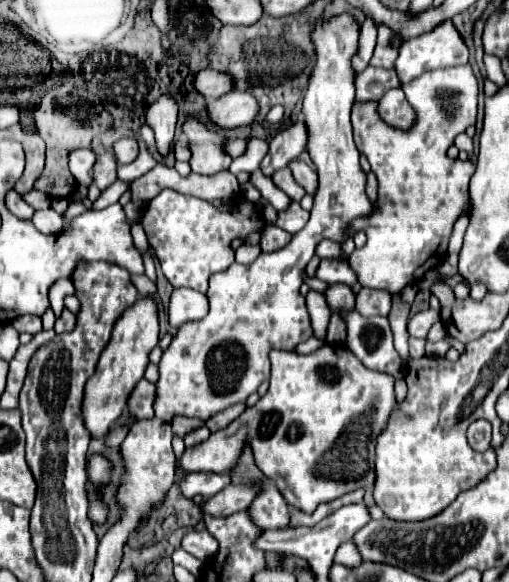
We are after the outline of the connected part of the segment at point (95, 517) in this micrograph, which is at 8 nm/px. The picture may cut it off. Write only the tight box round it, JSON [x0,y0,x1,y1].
[89,500,107,524]

